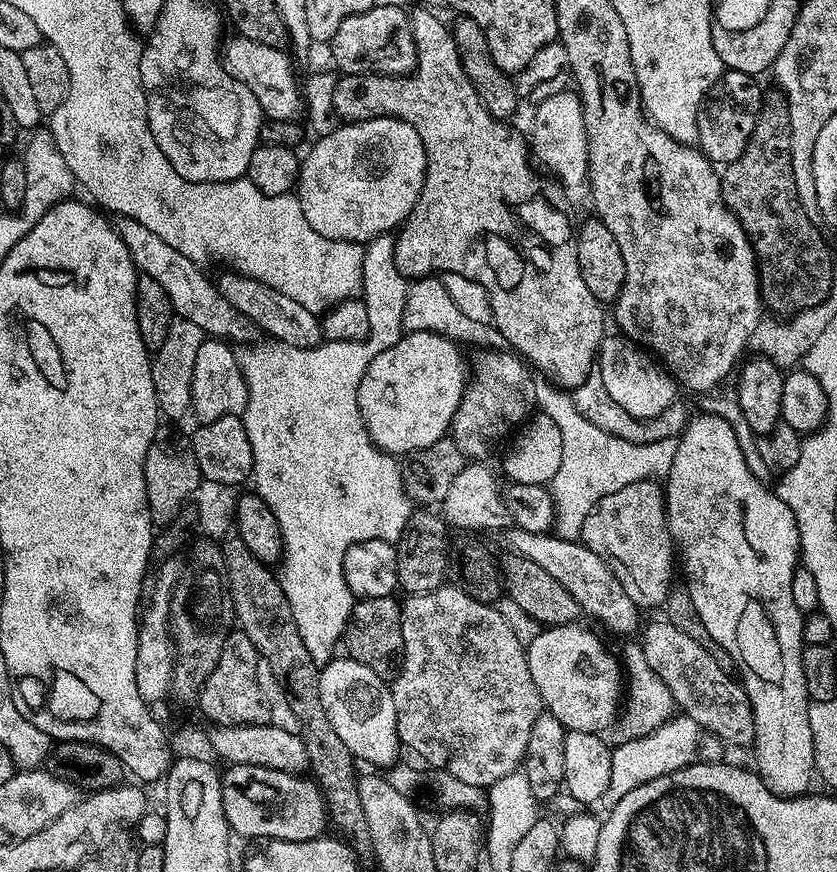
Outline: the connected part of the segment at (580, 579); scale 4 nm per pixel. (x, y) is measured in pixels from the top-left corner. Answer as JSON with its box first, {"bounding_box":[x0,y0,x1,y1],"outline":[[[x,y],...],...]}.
{"bounding_box":[503,526,641,633],"outline":[[[515,526],[509,527],[503,536],[515,555],[530,558],[530,562],[534,562],[534,566],[542,566],[550,578],[558,578],[558,583],[566,586],[574,602],[578,602],[581,613],[608,624],[612,632],[635,633],[641,627],[641,609],[637,608],[630,594],[626,594],[624,584],[618,582],[612,565],[603,556],[594,554],[594,550],[590,550],[580,540],[564,540],[555,534],[527,532]]]}

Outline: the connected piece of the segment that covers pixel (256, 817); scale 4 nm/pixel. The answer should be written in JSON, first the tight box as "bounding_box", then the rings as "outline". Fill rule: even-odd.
{"bounding_box":[221,764,330,841],"outline":[[[249,764],[231,765],[226,770],[221,775],[223,812],[235,835],[261,840],[308,841],[325,833],[330,820],[327,802],[315,779],[306,781],[299,773]]]}

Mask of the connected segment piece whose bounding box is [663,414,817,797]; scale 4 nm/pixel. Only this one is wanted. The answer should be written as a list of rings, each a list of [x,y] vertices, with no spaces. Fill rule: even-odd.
[[[718,414],[712,416],[693,415],[684,431],[680,433],[676,440],[676,453],[672,459],[672,465],[666,477],[664,489],[664,503],[668,513],[668,529],[672,535],[672,543],[678,549],[678,560],[684,563],[684,576],[686,587],[694,606],[698,610],[698,618],[702,626],[730,654],[735,671],[740,671],[738,675],[739,683],[744,685],[744,692],[748,695],[748,701],[752,704],[754,714],[754,726],[756,739],[755,771],[760,780],[770,789],[775,796],[802,796],[809,791],[812,784],[812,776],[817,775],[816,771],[816,741],[812,739],[810,730],[810,701],[806,690],[806,678],[802,674],[802,654],[805,650],[804,643],[804,616],[794,606],[794,597],[790,591],[790,578],[794,578],[794,570],[798,567],[800,555],[800,535],[798,534],[798,522],[786,502],[777,496],[771,487],[767,488],[758,477],[752,473],[752,468],[748,465],[746,449],[738,444],[738,438],[730,426],[730,422],[723,420]]]

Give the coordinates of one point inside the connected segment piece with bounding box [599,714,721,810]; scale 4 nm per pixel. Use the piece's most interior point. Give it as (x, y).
(680, 742)

